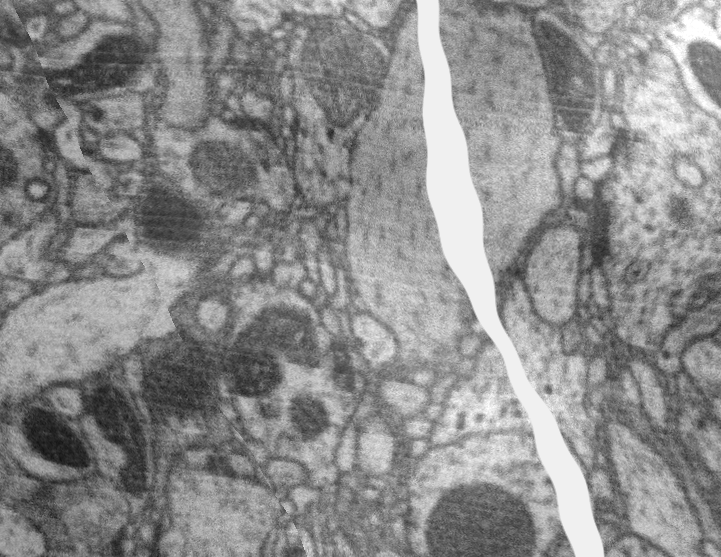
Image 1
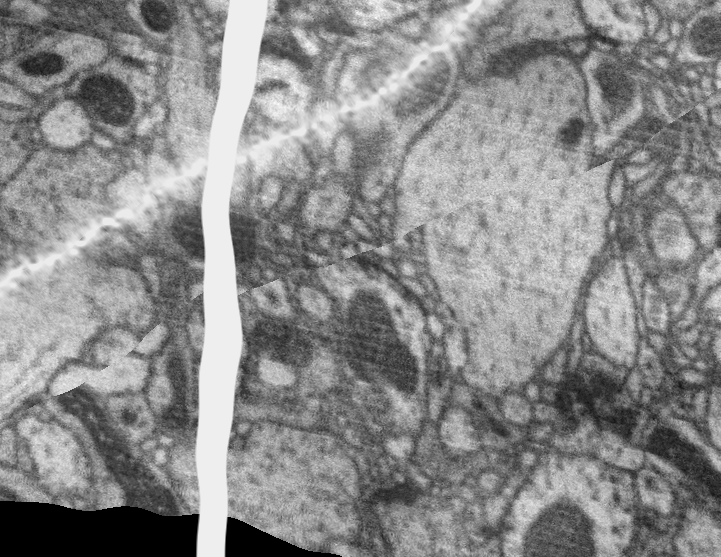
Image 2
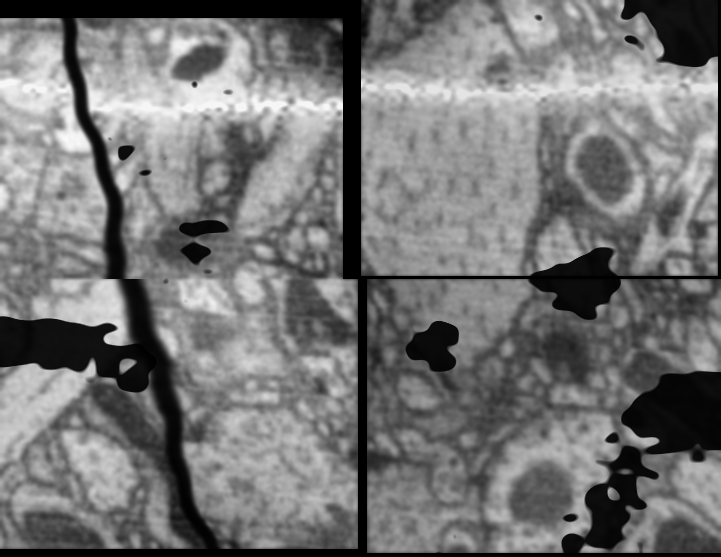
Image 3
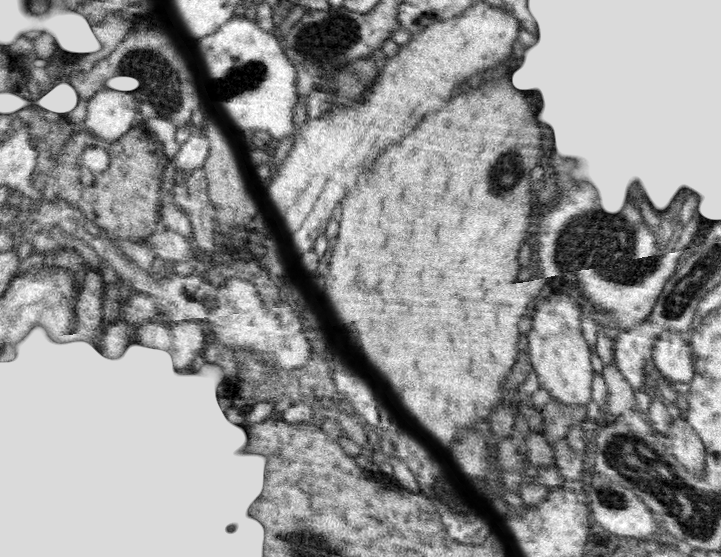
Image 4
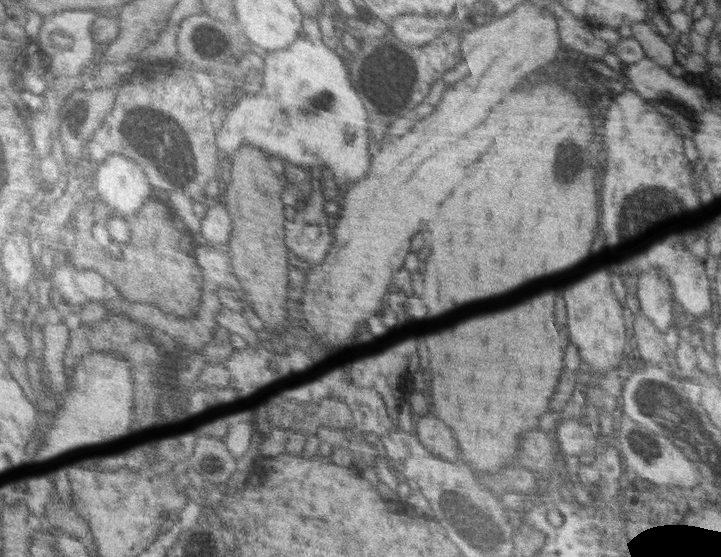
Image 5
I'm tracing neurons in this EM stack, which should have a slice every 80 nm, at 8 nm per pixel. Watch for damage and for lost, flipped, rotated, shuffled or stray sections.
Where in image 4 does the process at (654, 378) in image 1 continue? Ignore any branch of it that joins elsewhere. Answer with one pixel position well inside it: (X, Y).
(688, 449)

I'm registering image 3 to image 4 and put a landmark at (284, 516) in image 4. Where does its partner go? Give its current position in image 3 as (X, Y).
(277, 504)

